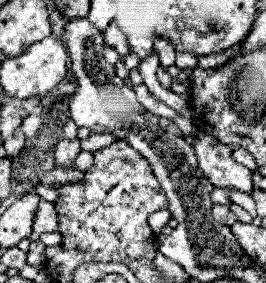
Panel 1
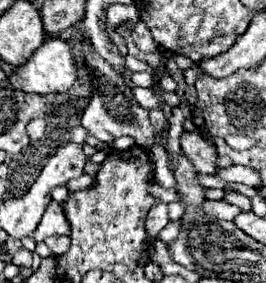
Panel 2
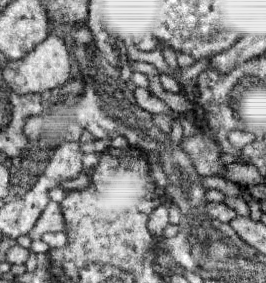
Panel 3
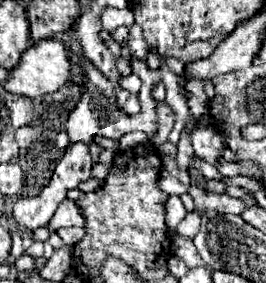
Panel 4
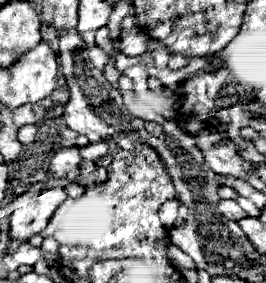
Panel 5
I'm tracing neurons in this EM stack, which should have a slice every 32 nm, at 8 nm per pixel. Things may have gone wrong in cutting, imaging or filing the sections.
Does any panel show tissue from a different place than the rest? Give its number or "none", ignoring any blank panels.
none

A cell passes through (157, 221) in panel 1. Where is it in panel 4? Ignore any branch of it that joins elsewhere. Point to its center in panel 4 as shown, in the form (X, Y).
(176, 211)

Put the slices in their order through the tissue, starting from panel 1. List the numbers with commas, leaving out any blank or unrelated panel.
1, 5, 3, 2, 4

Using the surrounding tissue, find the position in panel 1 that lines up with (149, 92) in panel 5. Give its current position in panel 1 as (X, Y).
(162, 88)

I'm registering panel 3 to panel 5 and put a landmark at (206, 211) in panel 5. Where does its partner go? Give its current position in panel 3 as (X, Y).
(197, 217)

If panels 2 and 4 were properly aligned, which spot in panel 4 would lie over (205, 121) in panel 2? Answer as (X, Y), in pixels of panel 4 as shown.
(221, 114)

